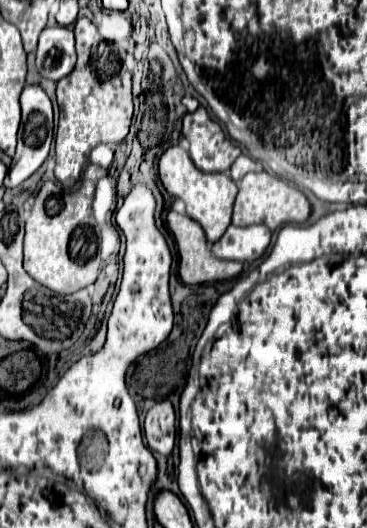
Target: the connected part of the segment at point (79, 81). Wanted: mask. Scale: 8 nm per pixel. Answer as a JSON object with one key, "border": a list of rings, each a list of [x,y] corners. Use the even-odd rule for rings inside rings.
{"border":[[[79,18],[75,22],[75,40],[75,70],[57,82],[57,104],[61,116],[55,136],[55,178],[63,188],[73,188],[77,184],[79,174],[97,144],[119,144],[125,140],[133,116],[131,72],[125,66],[127,52],[123,46],[115,48],[111,40],[105,40],[89,18]]]}

